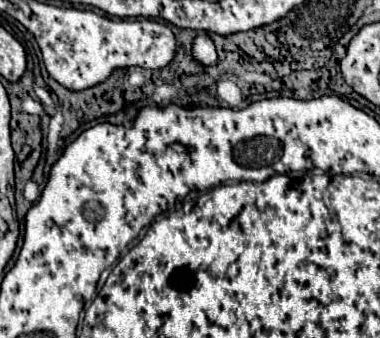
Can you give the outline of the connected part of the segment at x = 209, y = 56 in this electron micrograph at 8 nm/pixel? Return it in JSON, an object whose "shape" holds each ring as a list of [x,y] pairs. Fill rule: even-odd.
{"shape":[[[197,35],[195,43],[193,43],[193,57],[195,57],[195,61],[199,61],[203,65],[215,65],[217,63],[215,45],[207,35]]]}

